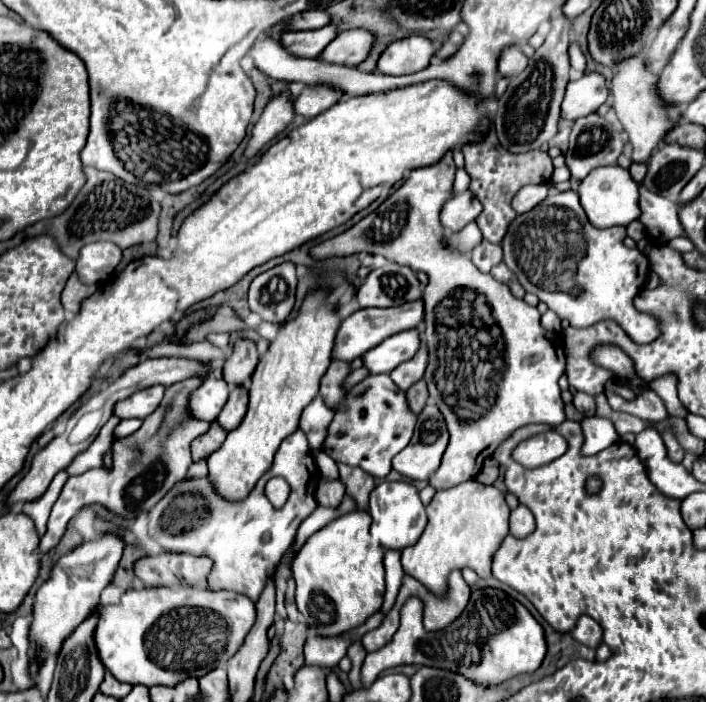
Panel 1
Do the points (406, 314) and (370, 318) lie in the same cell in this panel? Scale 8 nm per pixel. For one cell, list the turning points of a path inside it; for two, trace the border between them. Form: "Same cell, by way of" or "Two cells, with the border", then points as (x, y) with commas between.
Same cell, by way of (388, 316)

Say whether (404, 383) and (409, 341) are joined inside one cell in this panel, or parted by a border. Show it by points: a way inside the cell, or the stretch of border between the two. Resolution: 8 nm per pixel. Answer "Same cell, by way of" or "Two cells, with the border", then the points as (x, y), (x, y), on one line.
Two cells, with the border (389, 374), (401, 363), (406, 363), (409, 359), (413, 359), (423, 341)

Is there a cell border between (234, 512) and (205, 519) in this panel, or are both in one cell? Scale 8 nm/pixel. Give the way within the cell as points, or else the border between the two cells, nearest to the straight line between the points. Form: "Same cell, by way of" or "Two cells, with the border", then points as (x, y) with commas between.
Same cell, by way of (220, 517)

